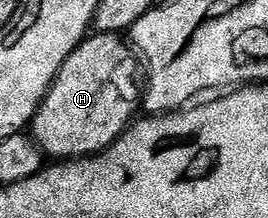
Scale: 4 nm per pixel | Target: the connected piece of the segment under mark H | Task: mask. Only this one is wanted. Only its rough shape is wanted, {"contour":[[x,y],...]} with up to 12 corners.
{"contour":[[115,32],[63,62],[31,125],[50,161],[134,123],[139,60]]}

